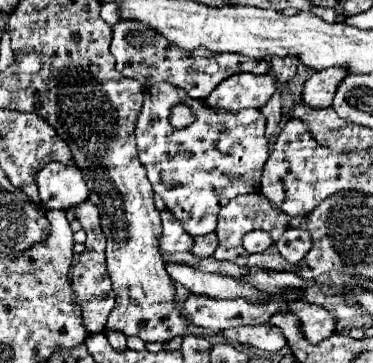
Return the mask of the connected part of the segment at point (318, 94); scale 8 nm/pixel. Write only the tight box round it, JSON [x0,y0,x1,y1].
[302,66,348,108]

